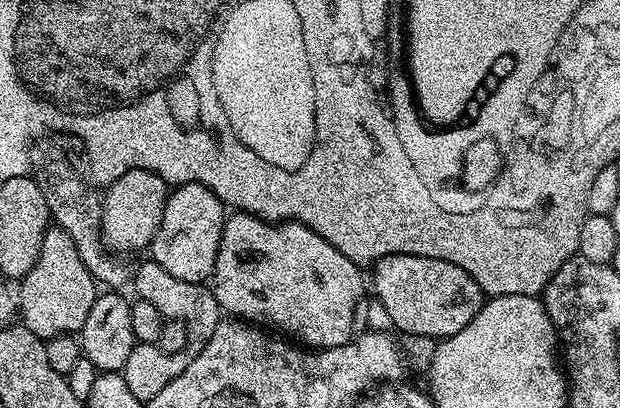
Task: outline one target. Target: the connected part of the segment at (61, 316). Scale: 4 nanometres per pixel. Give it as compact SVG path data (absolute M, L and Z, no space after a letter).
M53 224L43 236L43 248L39 248L39 260L35 260L35 268L27 272L27 276L20 279L19 290L19 318L31 333L42 340L48 340L60 334L76 335L83 328L95 300L99 296L98 283L94 282L91 272L83 264L79 256L79 248L71 236L60 226Z

